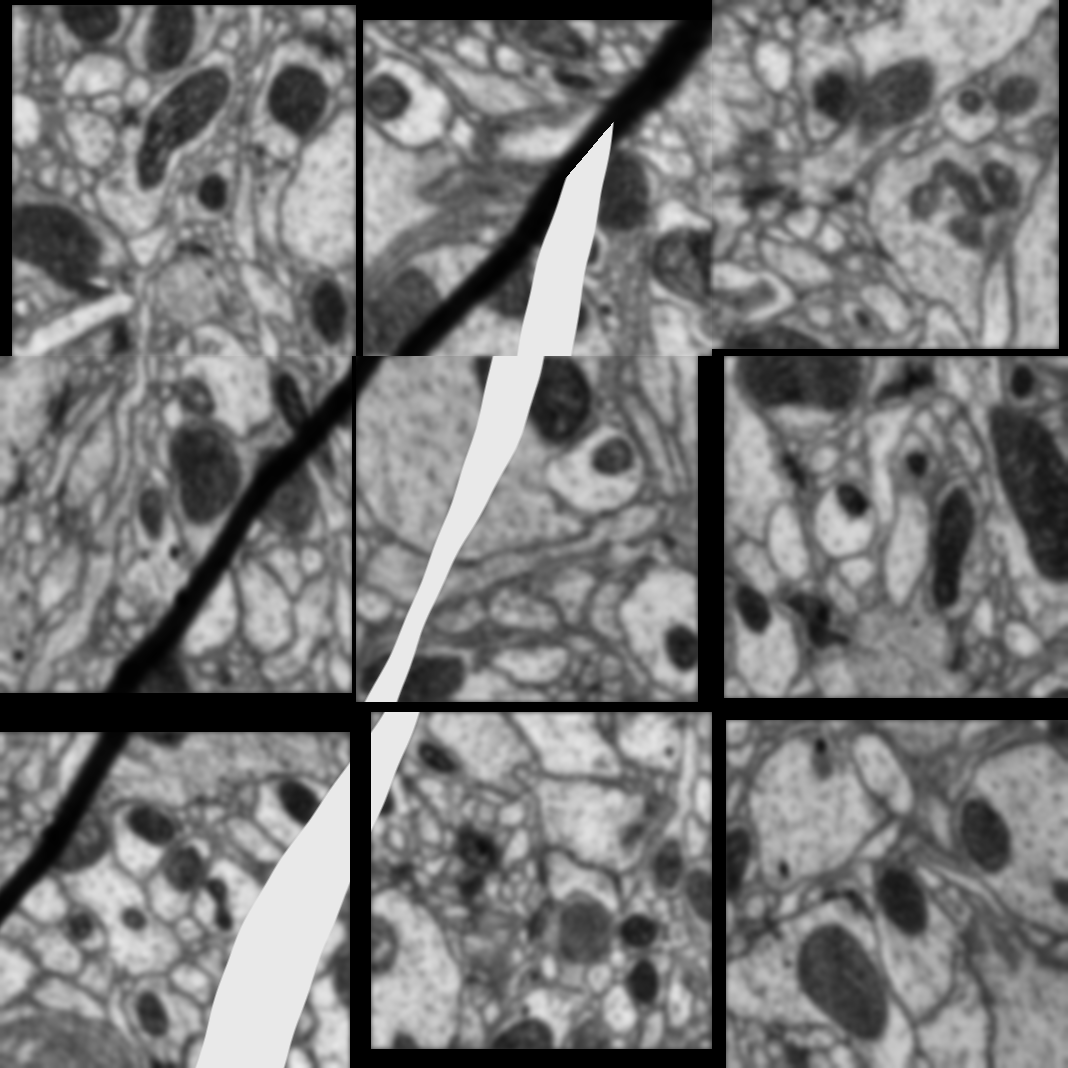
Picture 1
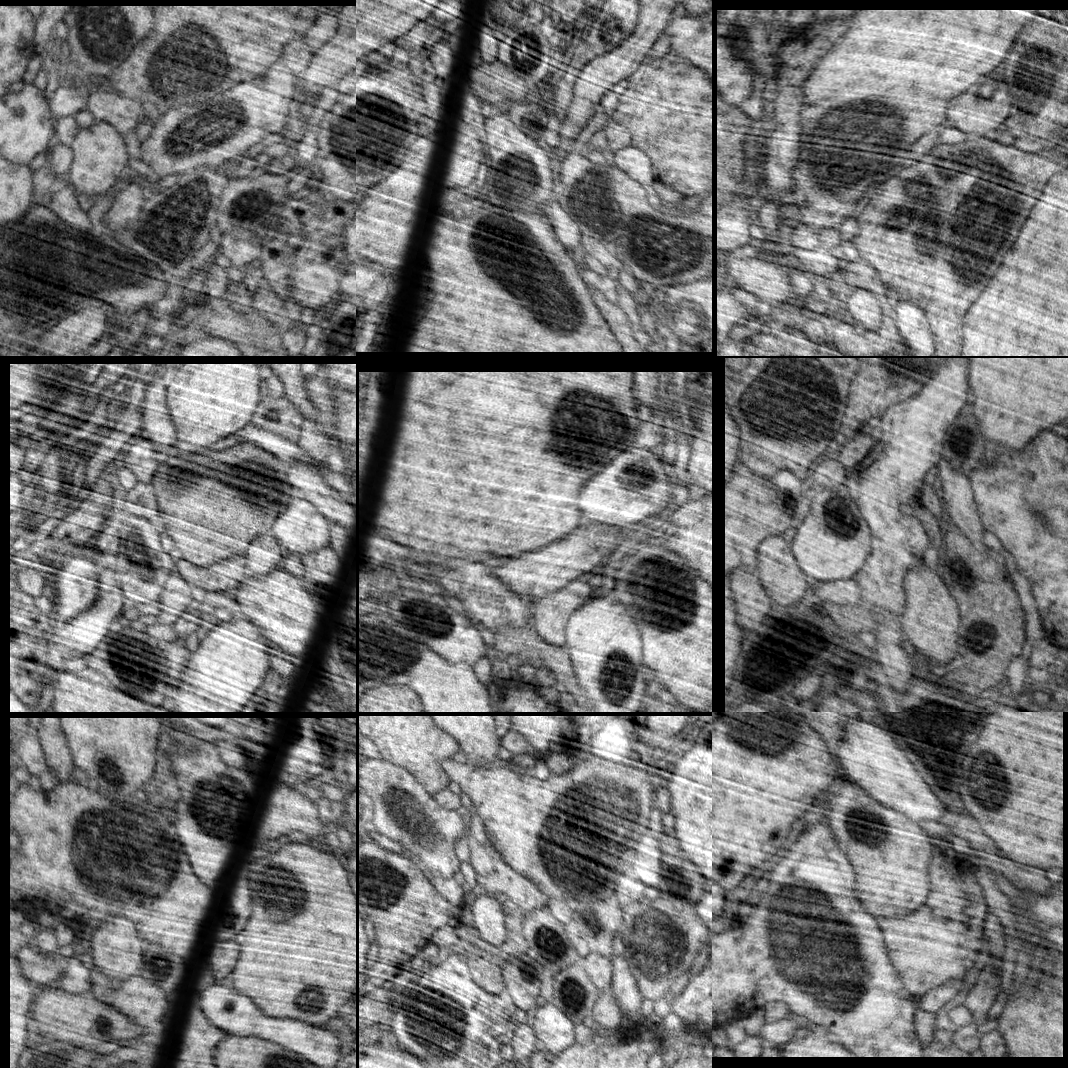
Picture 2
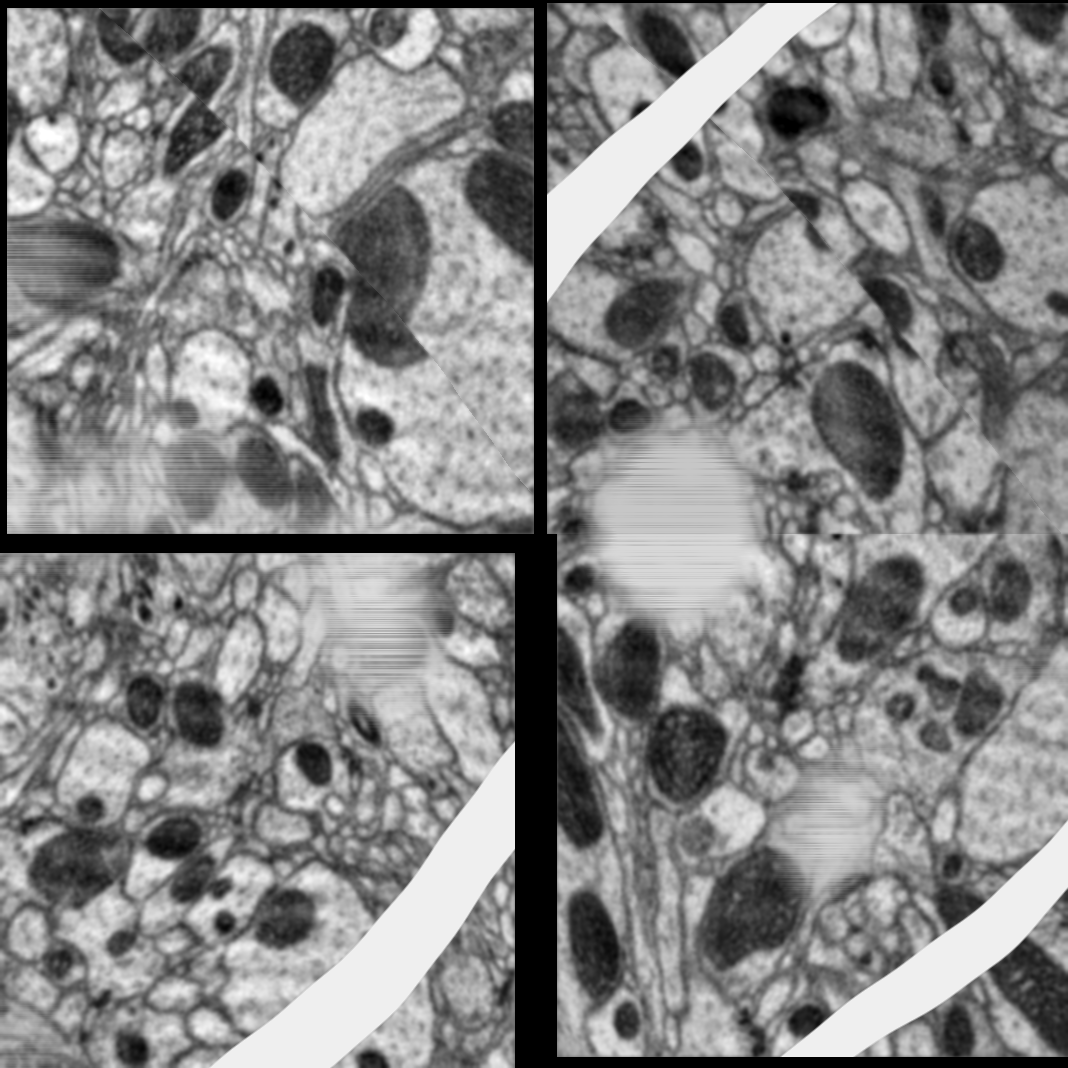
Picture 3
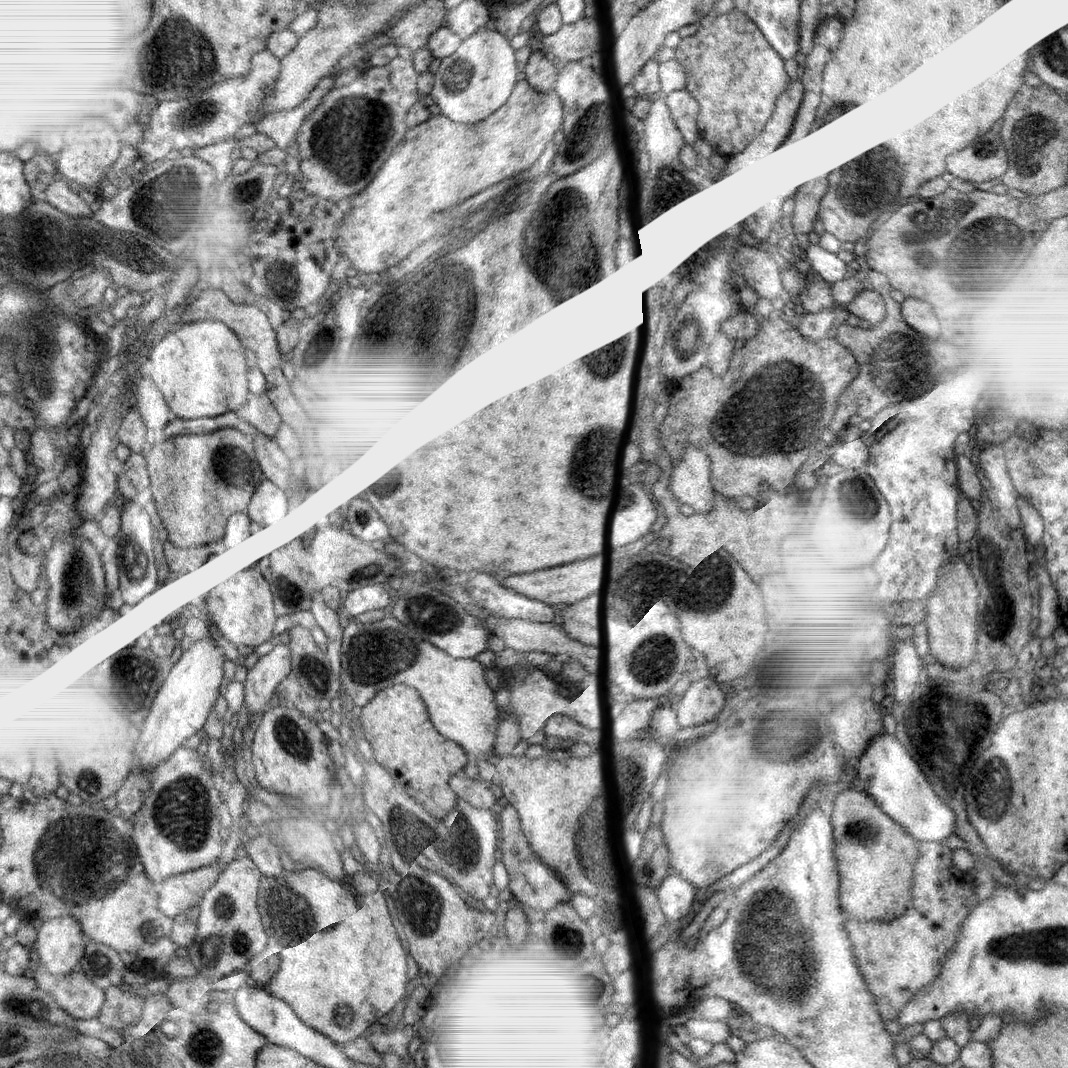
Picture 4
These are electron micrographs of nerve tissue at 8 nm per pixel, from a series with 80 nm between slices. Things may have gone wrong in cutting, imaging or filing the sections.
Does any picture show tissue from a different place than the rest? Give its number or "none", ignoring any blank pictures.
none

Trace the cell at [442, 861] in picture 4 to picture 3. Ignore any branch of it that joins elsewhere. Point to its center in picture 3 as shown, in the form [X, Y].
[422, 824]

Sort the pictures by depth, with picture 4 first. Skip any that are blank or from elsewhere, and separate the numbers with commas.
4, 2, 3, 1

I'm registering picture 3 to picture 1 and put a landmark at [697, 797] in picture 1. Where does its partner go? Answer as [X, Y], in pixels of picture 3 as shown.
[693, 292]

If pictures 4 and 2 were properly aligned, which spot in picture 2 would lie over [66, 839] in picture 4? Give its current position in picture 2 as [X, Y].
[98, 837]

